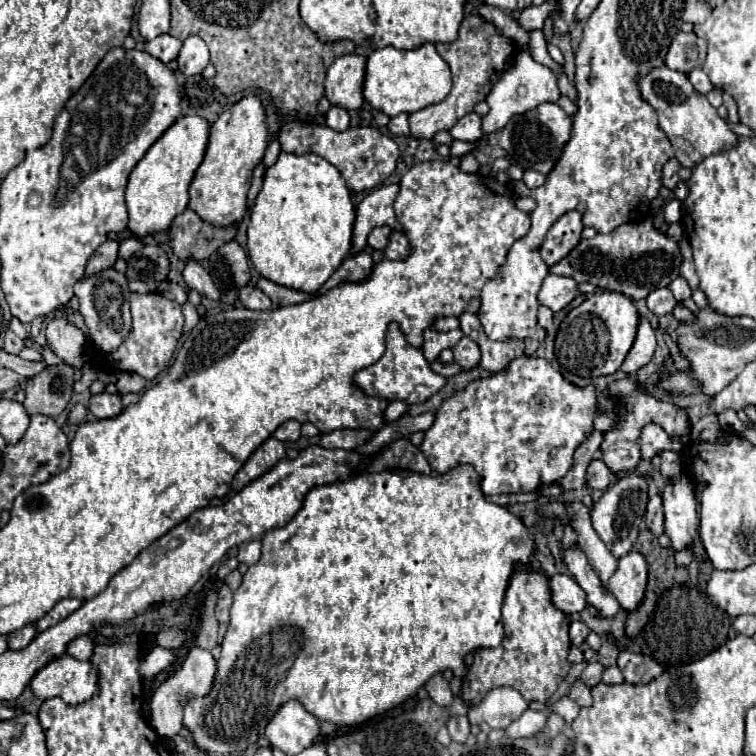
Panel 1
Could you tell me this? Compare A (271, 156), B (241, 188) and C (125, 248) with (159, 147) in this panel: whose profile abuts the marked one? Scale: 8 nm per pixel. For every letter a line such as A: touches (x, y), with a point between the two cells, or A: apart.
A: apart
B: touches (198, 167)
C: touches (137, 237)

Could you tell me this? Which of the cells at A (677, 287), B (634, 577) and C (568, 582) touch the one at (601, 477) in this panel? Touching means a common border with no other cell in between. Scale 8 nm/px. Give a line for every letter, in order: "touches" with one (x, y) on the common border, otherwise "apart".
A: apart
B: apart
C: apart

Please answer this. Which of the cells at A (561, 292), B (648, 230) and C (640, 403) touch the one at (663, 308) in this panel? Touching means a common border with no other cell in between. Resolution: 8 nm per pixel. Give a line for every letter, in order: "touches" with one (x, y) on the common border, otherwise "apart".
A: apart
B: touches (656, 288)
C: apart

